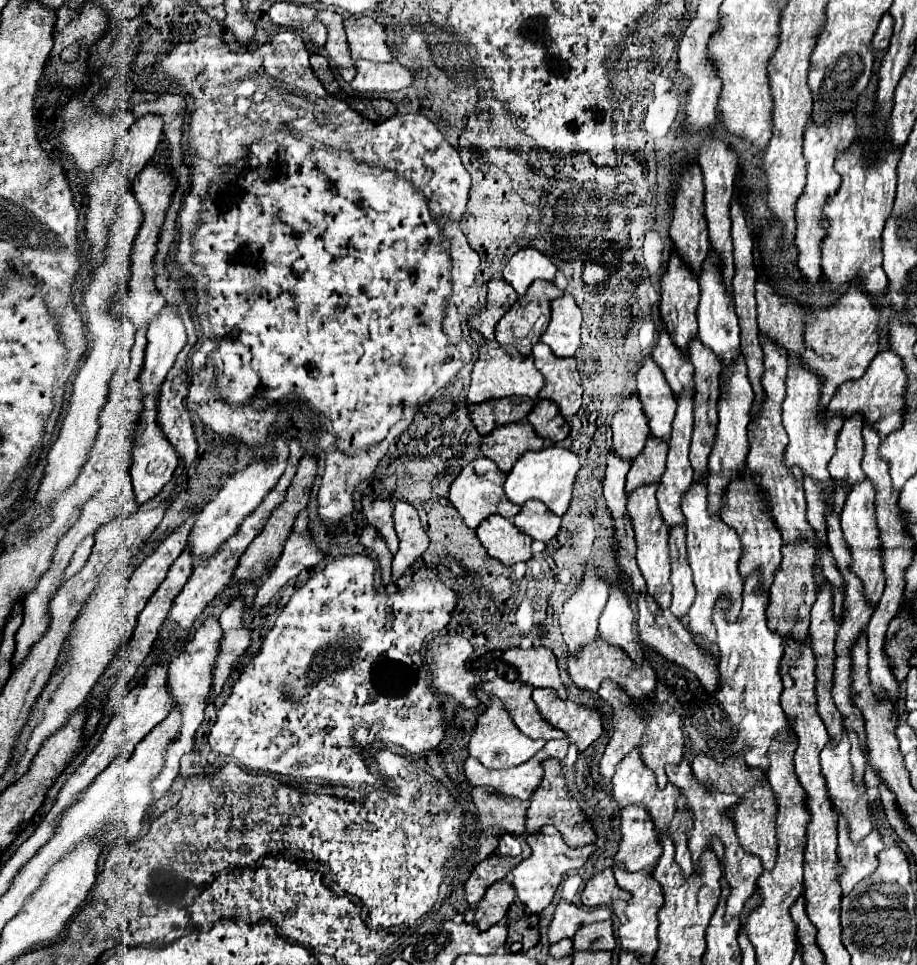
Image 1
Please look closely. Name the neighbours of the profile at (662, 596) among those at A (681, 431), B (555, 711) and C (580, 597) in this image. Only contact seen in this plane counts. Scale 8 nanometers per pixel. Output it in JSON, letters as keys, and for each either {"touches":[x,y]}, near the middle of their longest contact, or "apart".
{"A":{"touches":[659,510]},"B":"apart","C":"apart"}

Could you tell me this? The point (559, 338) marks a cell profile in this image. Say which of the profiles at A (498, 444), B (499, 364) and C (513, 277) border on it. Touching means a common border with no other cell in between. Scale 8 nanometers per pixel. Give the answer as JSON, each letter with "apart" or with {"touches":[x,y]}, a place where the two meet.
{"A":"apart","B":"apart","C":"apart"}

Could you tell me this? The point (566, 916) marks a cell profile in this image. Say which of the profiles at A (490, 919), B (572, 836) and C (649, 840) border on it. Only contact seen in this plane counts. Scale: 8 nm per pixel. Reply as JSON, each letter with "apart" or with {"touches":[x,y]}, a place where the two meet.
{"A":"apart","B":"apart","C":"apart"}

